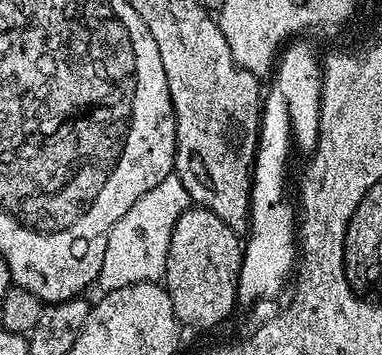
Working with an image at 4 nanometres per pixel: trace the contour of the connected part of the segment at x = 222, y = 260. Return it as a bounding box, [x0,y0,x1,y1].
[164,206,244,328]

